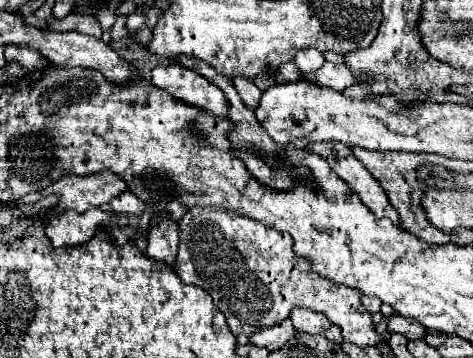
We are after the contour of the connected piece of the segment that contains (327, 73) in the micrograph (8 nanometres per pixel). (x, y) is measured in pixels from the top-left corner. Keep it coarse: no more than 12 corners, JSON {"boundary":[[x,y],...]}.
{"boundary":[[324,62],[304,78],[318,86],[344,90],[358,84],[346,64]]}

